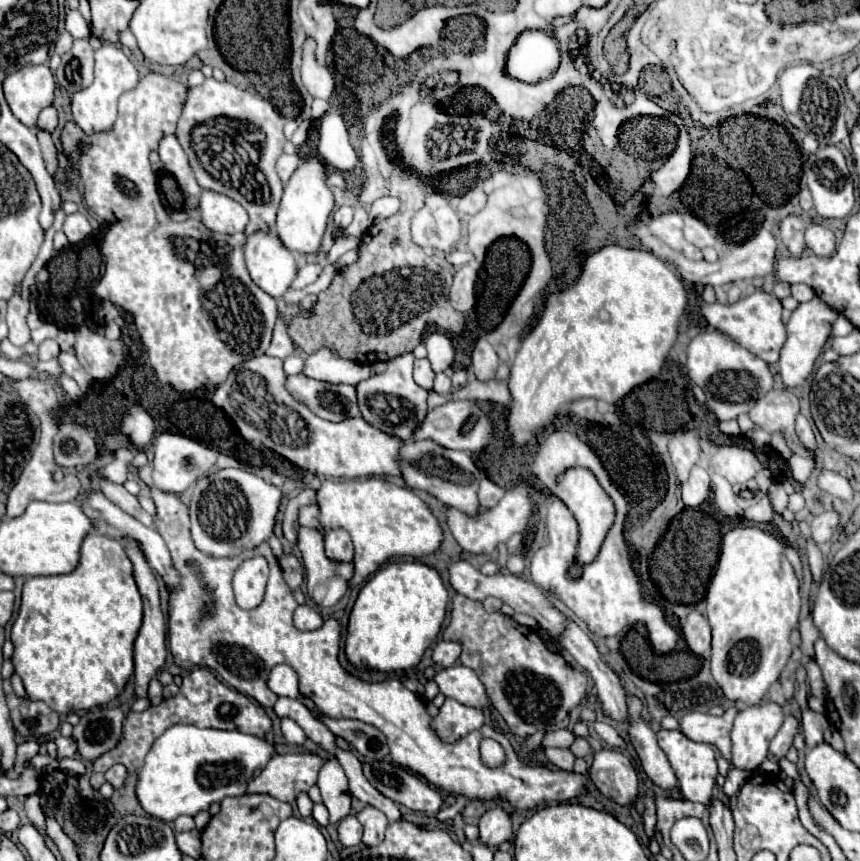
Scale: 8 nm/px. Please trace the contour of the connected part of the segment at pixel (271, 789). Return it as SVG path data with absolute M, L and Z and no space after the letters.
M311 753L273 755L267 767L247 785L247 793L265 793L279 801L295 801L297 793L309 791L317 783L317 773L325 759Z

